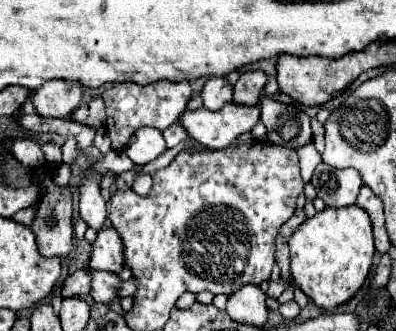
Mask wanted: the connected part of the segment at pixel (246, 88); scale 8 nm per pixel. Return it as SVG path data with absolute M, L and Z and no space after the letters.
M261 69L243 73L233 87L235 89L233 103L237 103L237 105L259 105L265 83L267 83L267 75Z

